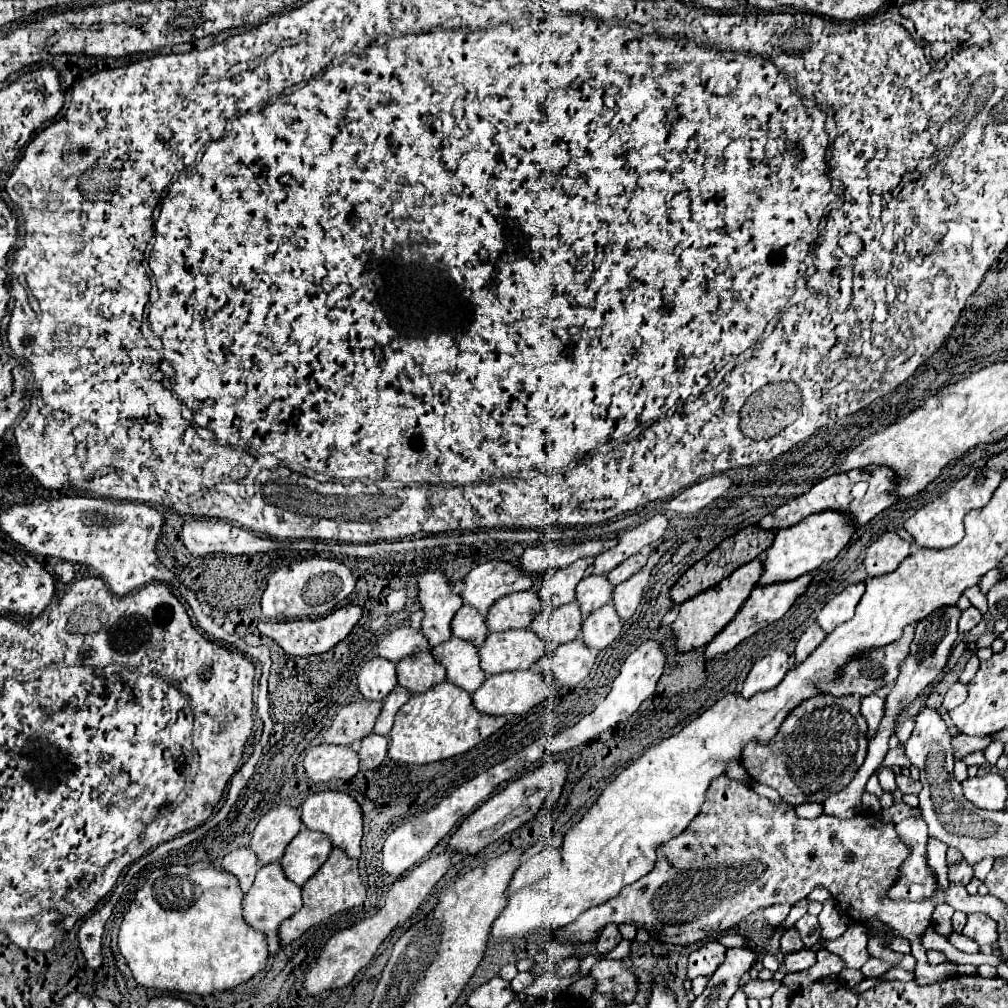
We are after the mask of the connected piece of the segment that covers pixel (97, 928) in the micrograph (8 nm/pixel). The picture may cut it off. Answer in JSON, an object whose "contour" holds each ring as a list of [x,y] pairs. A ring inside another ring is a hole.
{"contour":[[[109,899],[99,911],[89,915],[79,927],[77,941],[79,941],[79,947],[85,955],[85,959],[87,959],[87,967],[91,967],[91,969],[97,969],[99,965],[102,965],[103,927],[105,927],[107,919],[111,917],[111,911],[113,911],[113,901]]]}

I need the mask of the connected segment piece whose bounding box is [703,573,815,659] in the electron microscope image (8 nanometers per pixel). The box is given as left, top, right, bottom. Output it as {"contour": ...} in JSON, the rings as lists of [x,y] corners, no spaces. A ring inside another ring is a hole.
{"contour":[[[807,573],[807,575],[797,577],[797,579],[793,579],[793,581],[787,581],[787,583],[775,583],[775,585],[767,585],[767,587],[755,587],[755,589],[751,591],[749,599],[747,599],[747,601],[741,605],[741,609],[737,611],[737,617],[735,617],[721,633],[717,633],[711,643],[705,645],[705,651],[703,651],[703,653],[705,653],[705,659],[715,659],[717,655],[723,655],[723,653],[731,651],[731,649],[733,649],[737,643],[741,643],[743,639],[751,637],[753,633],[757,633],[759,629],[767,627],[769,623],[781,619],[781,617],[789,611],[789,607],[795,603],[795,599],[805,593],[805,589],[807,589],[809,581],[813,579],[813,575],[815,575],[815,573]]]}

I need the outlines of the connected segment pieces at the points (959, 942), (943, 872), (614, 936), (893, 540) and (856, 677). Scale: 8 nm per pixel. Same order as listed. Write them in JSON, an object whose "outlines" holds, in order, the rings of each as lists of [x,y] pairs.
{"outlines":[[[[953,933],[953,935],[949,937],[949,941],[951,941],[951,945],[957,947],[959,951],[965,951],[965,953],[979,953],[979,947],[975,945],[975,941],[967,939],[965,935],[957,935],[957,933]]],[[[929,837],[929,847],[927,847],[927,853],[929,853],[929,865],[937,871],[937,883],[939,883],[939,889],[947,889],[949,885],[949,879],[947,879],[947,859],[945,859],[945,853],[947,853],[947,845],[943,845],[941,841],[935,841]]],[[[609,923],[609,925],[605,925],[605,929],[599,933],[599,937],[597,937],[597,941],[595,941],[595,949],[597,949],[599,953],[609,953],[611,949],[615,949],[615,947],[619,945],[621,939],[623,939],[623,937],[621,937],[621,933],[617,931],[617,925],[615,925],[615,923]]],[[[883,533],[875,543],[867,547],[863,565],[869,577],[891,573],[911,553],[911,545],[897,533]]],[[[907,625],[903,637],[891,645],[885,645],[885,647],[879,647],[879,649],[873,649],[869,653],[861,653],[859,657],[855,657],[853,661],[849,661],[843,669],[843,675],[839,681],[835,683],[819,683],[819,689],[825,691],[825,693],[831,693],[835,697],[839,695],[857,695],[857,697],[867,697],[867,693],[877,693],[879,689],[885,689],[885,687],[891,687],[895,683],[895,677],[899,675],[899,665],[907,659],[909,655],[909,645],[913,641],[913,631],[915,627],[913,625]]]]}

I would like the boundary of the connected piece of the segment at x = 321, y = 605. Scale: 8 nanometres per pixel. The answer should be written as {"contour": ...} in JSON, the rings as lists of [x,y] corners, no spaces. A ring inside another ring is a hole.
{"contour":[[[313,557],[305,559],[275,571],[269,581],[267,589],[261,595],[261,613],[269,621],[277,619],[303,619],[303,617],[321,617],[327,615],[341,603],[351,591],[355,589],[355,579],[351,569],[339,561]]]}

